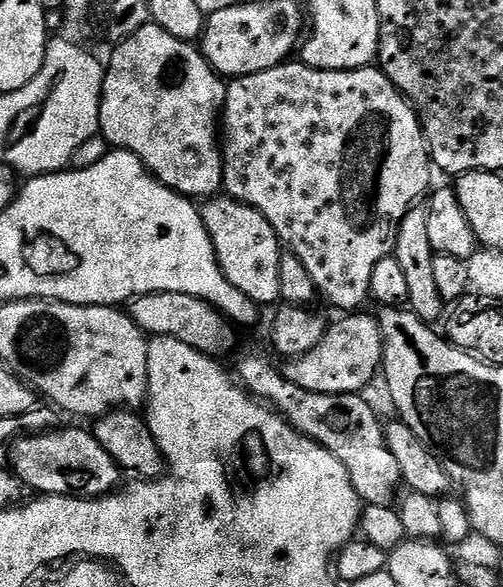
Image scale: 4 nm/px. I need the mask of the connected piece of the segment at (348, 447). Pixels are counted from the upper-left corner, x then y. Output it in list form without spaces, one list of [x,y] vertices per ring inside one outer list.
[[[258,353],[239,359],[236,377],[251,397],[282,414],[303,437],[320,443],[329,453],[336,455],[336,459],[344,463],[344,471],[348,471],[348,479],[352,479],[352,487],[356,487],[356,495],[363,503],[395,504],[398,489],[403,488],[400,467],[388,449],[384,421],[378,418],[377,411],[365,401],[362,393],[304,391],[304,387],[296,387],[296,383],[287,379],[277,364],[274,366]]]

